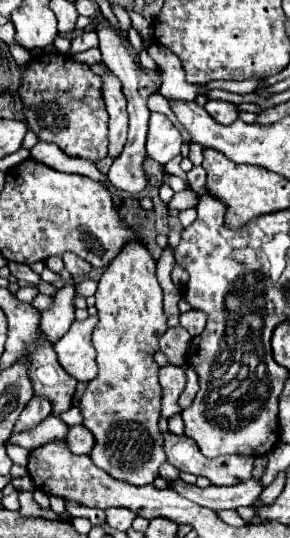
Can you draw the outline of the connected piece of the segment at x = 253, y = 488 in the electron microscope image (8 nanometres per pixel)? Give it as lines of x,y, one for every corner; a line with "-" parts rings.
251,478
235,486
209,486
209,488
199,488
185,484
183,480
177,480
173,482
171,488
175,488
181,496
189,498
191,502
211,508
215,512
235,510
239,506
253,506
253,502
263,492
263,484
257,478

